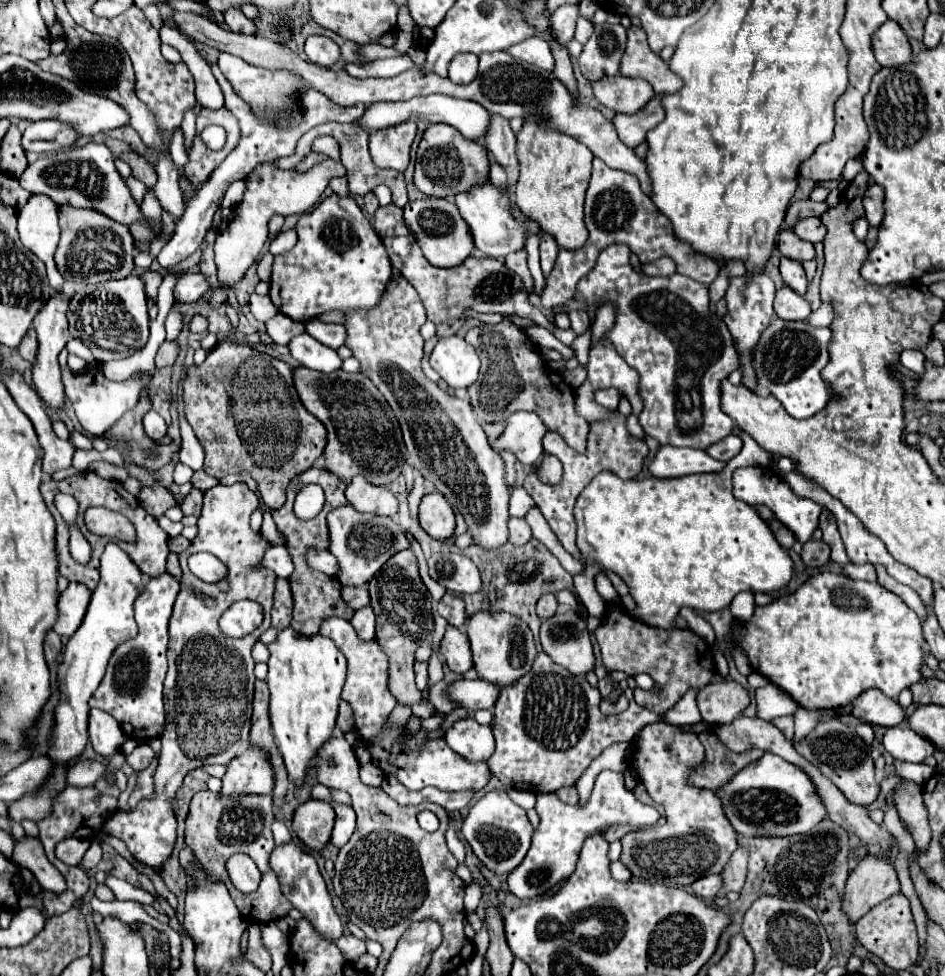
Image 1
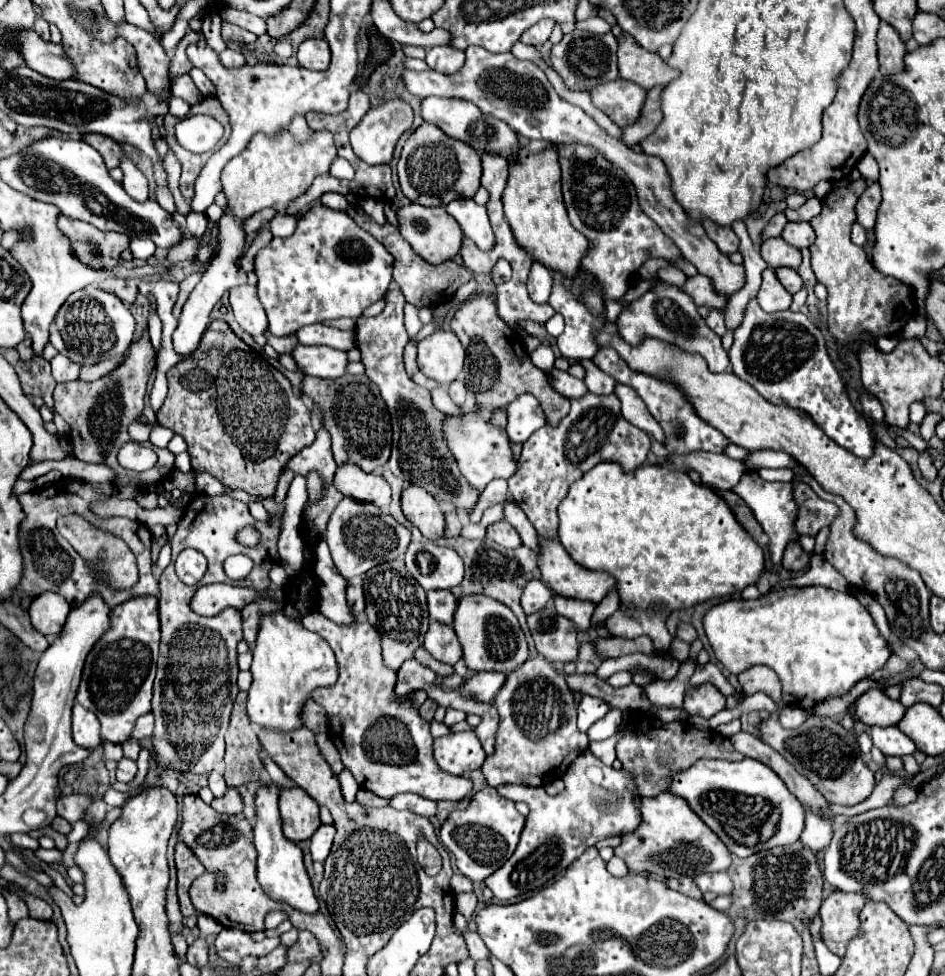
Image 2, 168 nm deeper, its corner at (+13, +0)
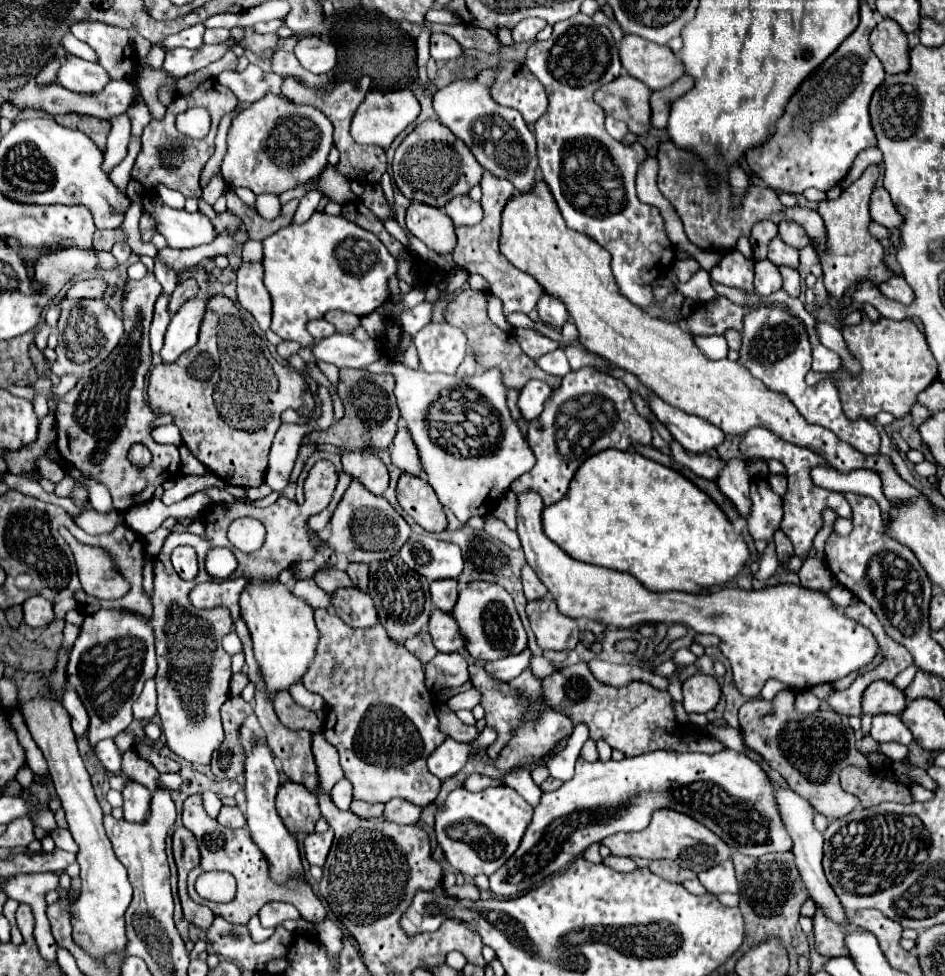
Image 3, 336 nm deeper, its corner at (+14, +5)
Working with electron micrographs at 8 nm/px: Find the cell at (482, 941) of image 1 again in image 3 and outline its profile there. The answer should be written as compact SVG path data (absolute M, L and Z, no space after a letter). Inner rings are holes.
M462 884L462 886L452 886L446 890L450 896L458 896L458 898L468 898L468 900L478 900L478 888L476 884Z

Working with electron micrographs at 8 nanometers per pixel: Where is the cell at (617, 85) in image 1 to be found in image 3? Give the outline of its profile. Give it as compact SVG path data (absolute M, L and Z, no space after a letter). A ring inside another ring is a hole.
M630 74L604 84L596 94L596 104L616 120L626 122L628 130L636 136L646 136L650 130L650 94L652 90Z

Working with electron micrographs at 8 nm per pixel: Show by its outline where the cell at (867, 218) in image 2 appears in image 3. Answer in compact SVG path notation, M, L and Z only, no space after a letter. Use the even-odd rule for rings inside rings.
M876 188L872 192L870 216L872 216L874 222L878 222L878 224L882 224L886 228L898 228L904 222L902 214L896 210L894 202L890 200L890 194L884 188Z

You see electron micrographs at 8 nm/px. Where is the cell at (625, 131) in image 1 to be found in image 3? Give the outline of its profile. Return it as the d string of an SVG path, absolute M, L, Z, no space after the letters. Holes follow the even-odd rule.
M684 74L680 80L676 80L672 86L652 92L650 106L652 106L652 126L654 128L666 128L670 106L674 100L678 100L682 94L686 94L694 86L694 78Z

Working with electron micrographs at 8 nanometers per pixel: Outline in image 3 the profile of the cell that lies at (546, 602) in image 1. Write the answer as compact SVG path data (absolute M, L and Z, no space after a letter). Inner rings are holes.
M524 564L522 566L522 572L520 572L520 580L524 584L524 594L528 600L538 600L538 598L544 598L548 590L544 590L544 584L540 582L540 578L534 574L534 570Z

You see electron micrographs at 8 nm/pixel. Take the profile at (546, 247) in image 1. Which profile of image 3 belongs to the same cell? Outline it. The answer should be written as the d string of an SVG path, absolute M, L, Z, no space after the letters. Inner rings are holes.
M544 292L544 298L540 298L538 302L538 312L540 312L542 322L548 326L562 328L568 322L568 312L564 310L564 304L546 292Z

